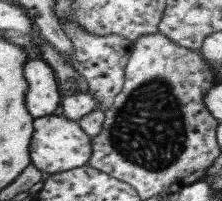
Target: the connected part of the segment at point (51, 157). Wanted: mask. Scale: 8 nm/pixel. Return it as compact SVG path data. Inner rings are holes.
M61 115L37 118L37 134L33 136L33 164L47 175L65 173L88 165L92 159L92 137L85 132L79 121Z

